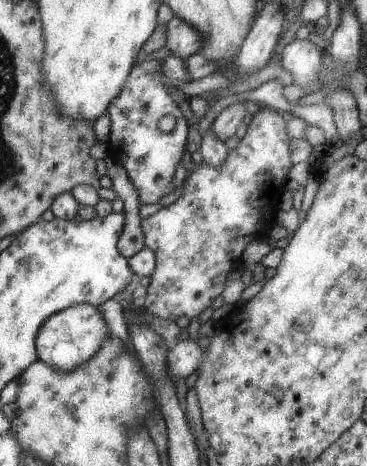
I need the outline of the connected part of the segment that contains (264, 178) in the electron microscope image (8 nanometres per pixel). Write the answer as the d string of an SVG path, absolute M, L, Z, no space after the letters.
M259 107L244 136L233 149L228 149L227 157L219 167L201 161L197 169L184 177L181 195L171 205L139 221L144 246L151 249L154 255L154 270L149 277L145 296L140 301L146 313L170 323L180 316L189 320L197 317L220 295L227 273L233 269L233 261L240 258L247 243L261 241L266 237L275 224L273 215L279 211L280 195L292 166L289 160L291 145L285 122L277 111Z

